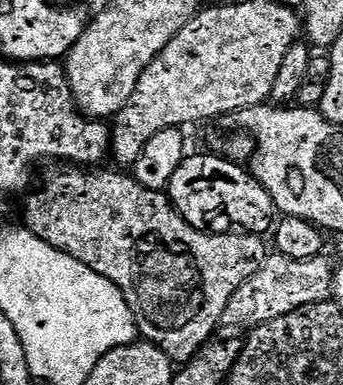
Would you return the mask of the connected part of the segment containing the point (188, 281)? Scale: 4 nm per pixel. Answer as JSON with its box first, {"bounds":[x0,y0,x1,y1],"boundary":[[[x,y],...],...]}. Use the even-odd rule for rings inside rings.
{"bounds":[24,168,266,364],"boundary":[[[64,168],[61,174],[56,174],[52,178],[52,183],[48,186],[48,191],[45,194],[27,195],[28,203],[24,206],[24,218],[27,229],[32,231],[34,236],[38,236],[46,244],[50,244],[54,248],[58,248],[62,252],[66,252],[70,256],[74,256],[74,260],[78,260],[82,264],[86,264],[86,268],[90,268],[94,272],[98,272],[98,276],[106,276],[106,280],[110,280],[117,288],[124,294],[125,300],[128,301],[129,306],[141,319],[144,318],[150,325],[143,327],[142,334],[147,341],[154,343],[156,346],[161,346],[163,350],[168,351],[169,358],[173,363],[183,364],[188,362],[196,353],[209,342],[213,341],[215,330],[221,329],[220,321],[226,312],[226,306],[230,304],[230,300],[236,292],[251,277],[260,271],[260,267],[266,261],[266,253],[264,254],[265,239],[258,234],[248,234],[245,236],[240,232],[224,232],[228,234],[212,234],[216,232],[209,232],[208,230],[199,230],[188,223],[172,204],[172,199],[168,197],[167,193],[159,190],[151,190],[137,182],[135,177],[124,174],[111,174],[108,170],[100,170],[97,174],[88,174],[87,169],[84,168]]]}

